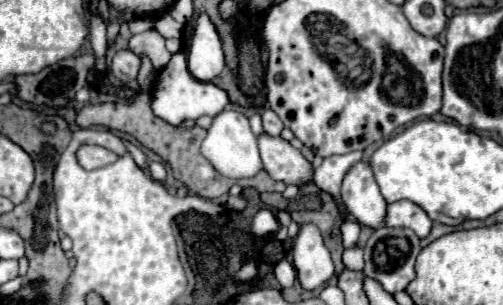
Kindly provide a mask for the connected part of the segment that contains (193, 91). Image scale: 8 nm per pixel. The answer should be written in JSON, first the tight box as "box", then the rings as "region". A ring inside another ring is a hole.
{"box":[150,51,230,125],"region":[[[182,51],[174,53],[172,59],[168,61],[168,65],[162,67],[160,71],[156,71],[156,79],[154,79],[154,85],[150,91],[150,99],[152,99],[154,115],[164,119],[170,125],[182,125],[184,121],[196,121],[202,115],[214,117],[230,103],[226,91],[222,91],[214,83],[196,81],[190,75],[190,71],[186,67],[186,55]]]}

